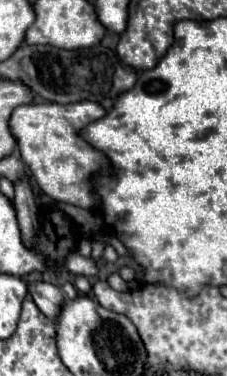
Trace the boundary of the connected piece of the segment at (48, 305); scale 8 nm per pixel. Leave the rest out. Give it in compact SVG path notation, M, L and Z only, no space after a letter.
M35 280L35 282L27 282L27 288L29 288L29 294L33 298L33 302L37 304L37 308L51 320L57 318L59 310L61 310L61 304L65 300L63 292L49 284L49 282L43 282L43 280Z

